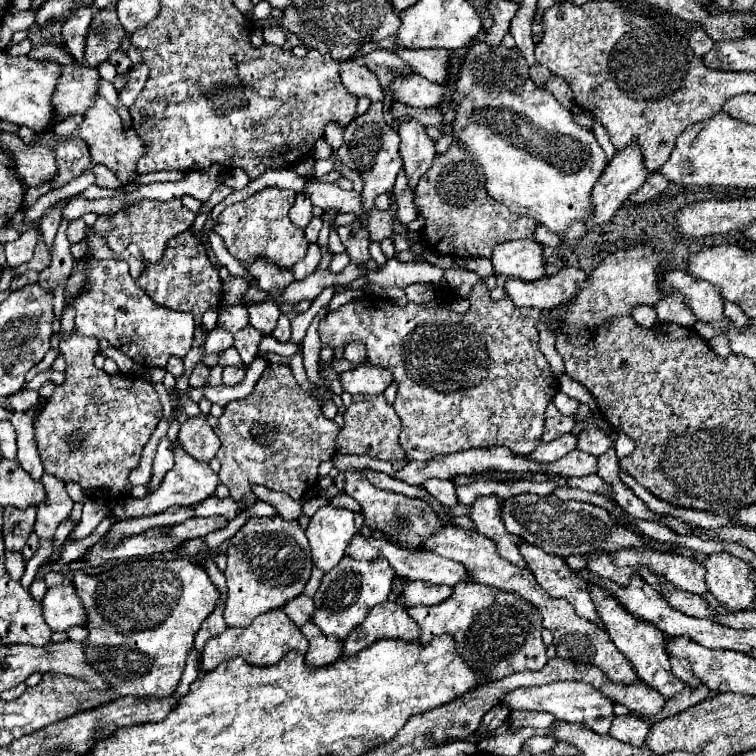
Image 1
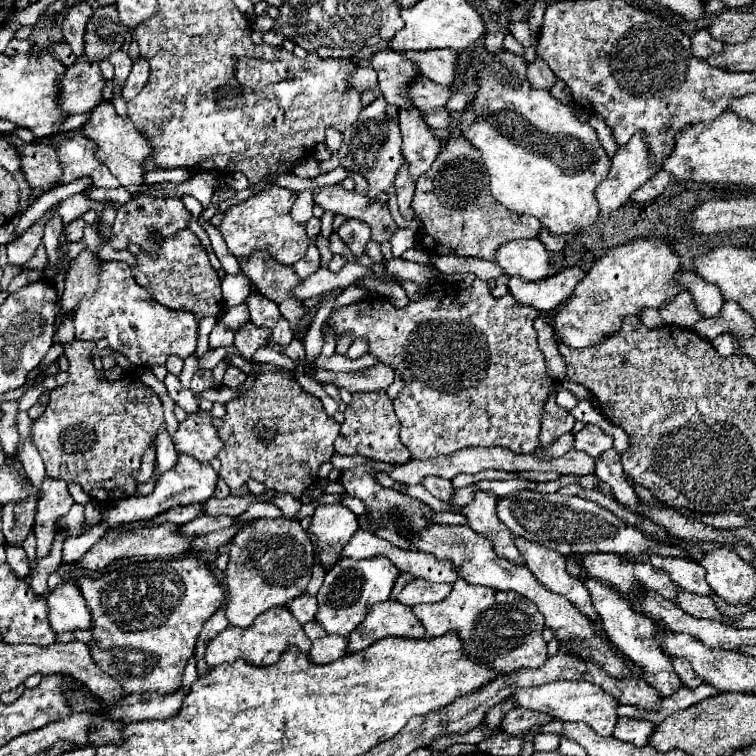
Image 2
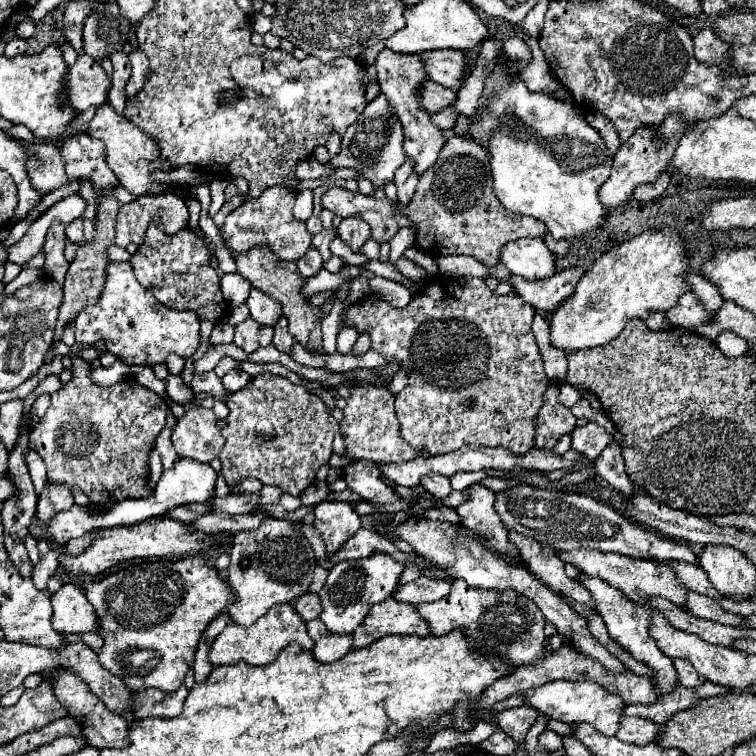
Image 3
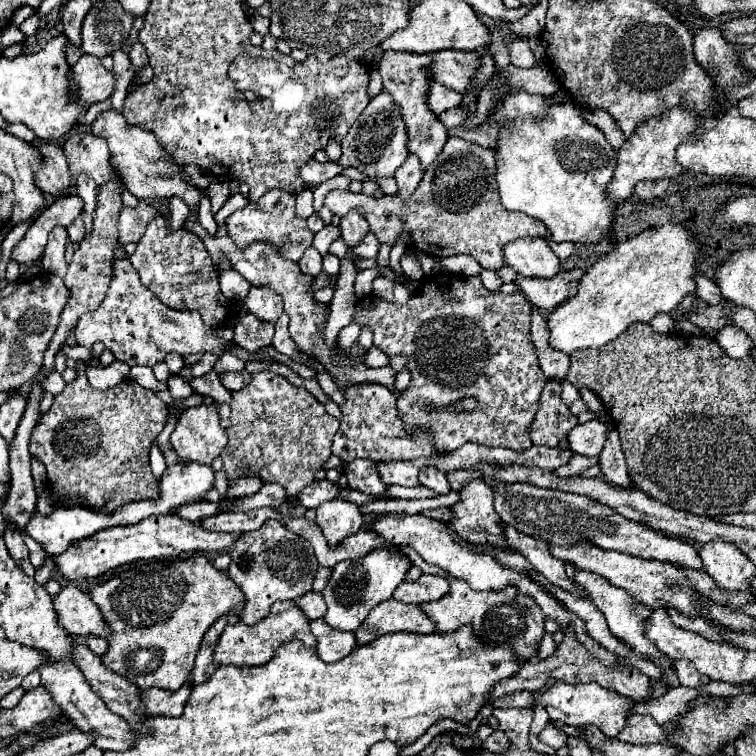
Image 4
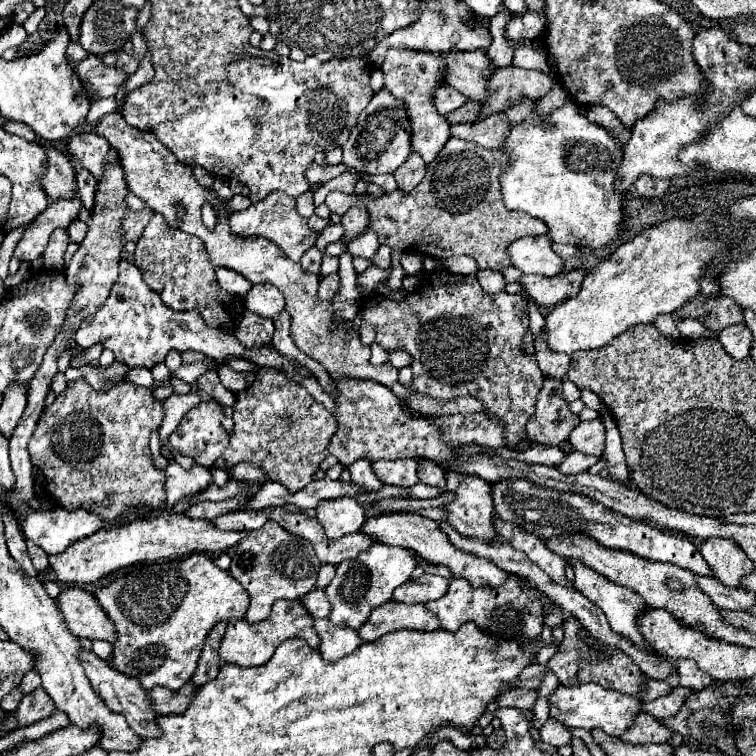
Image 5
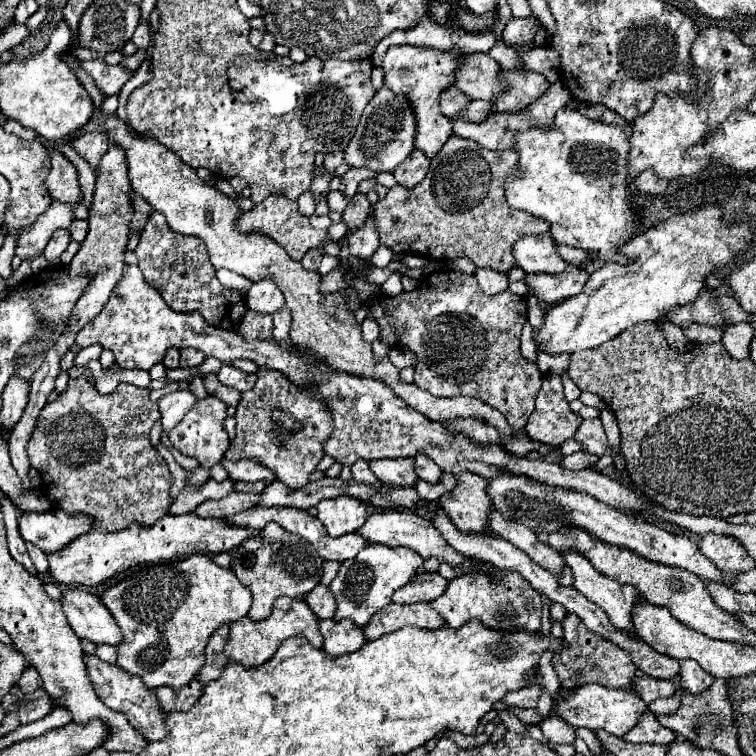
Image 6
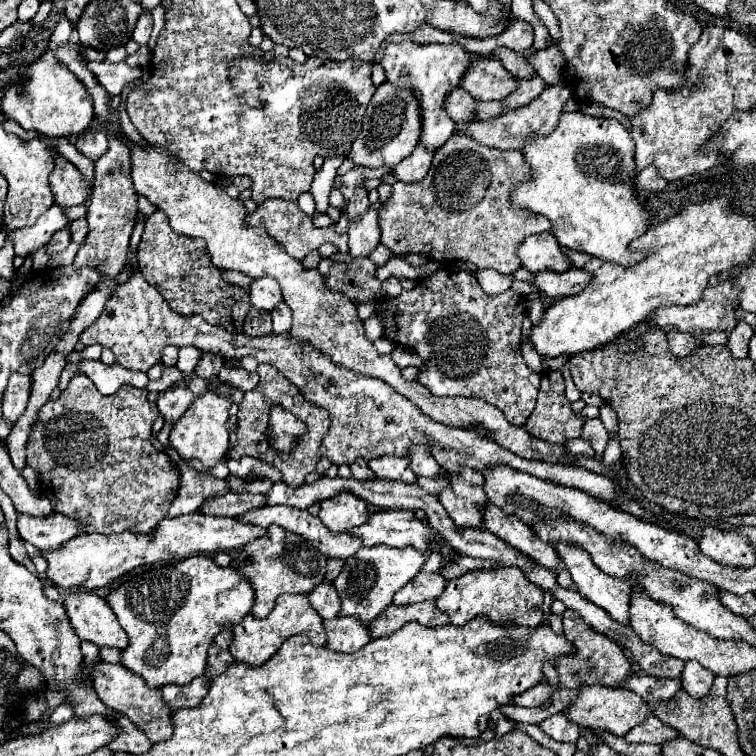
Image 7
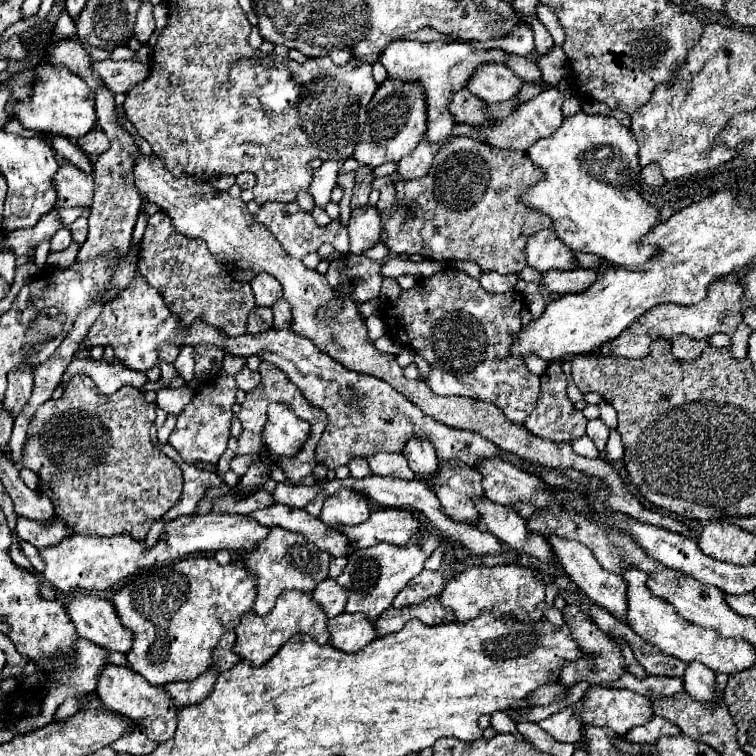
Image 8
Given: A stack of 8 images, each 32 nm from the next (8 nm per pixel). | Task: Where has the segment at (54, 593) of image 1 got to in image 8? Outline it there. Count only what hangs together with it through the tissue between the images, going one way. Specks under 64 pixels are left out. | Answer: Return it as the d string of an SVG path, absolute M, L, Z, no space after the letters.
M76 592L70 594L66 610L80 638L122 654L132 646L132 634L120 624L110 600Z

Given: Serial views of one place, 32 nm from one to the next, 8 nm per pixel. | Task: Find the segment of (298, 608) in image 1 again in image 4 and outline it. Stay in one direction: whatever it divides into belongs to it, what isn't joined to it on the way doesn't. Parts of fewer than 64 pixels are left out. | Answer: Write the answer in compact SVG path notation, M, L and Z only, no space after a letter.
M308 592L296 600L296 606L304 612L308 620L316 620L324 616L324 600L320 592Z

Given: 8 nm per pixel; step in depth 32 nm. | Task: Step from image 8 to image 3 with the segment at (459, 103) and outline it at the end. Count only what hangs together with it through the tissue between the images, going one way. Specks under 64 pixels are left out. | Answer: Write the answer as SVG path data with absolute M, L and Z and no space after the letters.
M426 78L420 86L420 90L416 92L416 98L426 112L438 112L452 104L452 100L456 98L456 92Z

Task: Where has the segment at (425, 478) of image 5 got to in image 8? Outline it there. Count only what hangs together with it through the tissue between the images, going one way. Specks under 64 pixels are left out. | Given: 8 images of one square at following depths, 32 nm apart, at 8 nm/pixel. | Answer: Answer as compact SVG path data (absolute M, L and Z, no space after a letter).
M410 440L408 448L404 448L404 456L408 458L412 472L418 476L432 476L438 472L438 460L428 440Z

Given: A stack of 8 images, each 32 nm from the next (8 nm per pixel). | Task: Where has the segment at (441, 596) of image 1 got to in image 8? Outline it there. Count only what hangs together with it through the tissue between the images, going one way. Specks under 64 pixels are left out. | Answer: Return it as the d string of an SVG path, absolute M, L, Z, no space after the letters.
M422 570L420 576L412 578L394 598L392 606L400 608L400 606L412 606L412 604L420 604L426 598L432 596L440 596L440 592L444 590L444 574L440 572L430 572L430 570Z

